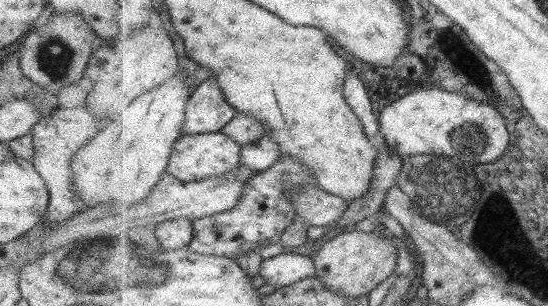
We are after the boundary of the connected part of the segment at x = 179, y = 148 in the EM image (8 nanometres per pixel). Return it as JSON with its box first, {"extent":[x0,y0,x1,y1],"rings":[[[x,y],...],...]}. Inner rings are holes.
{"extent":[168,132,241,181],"rings":[[[209,132],[183,136],[175,145],[174,155],[168,173],[184,181],[207,180],[225,177],[241,166],[241,144],[234,137],[223,132]]]}

